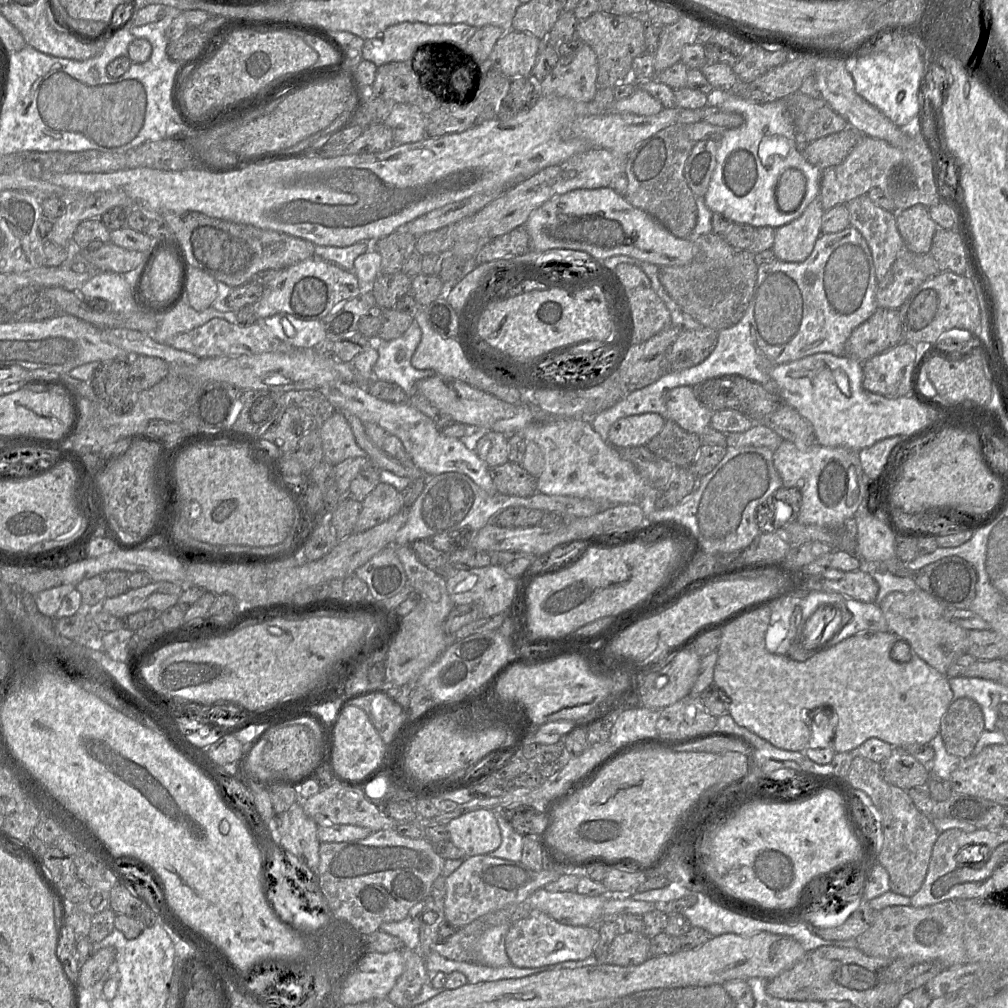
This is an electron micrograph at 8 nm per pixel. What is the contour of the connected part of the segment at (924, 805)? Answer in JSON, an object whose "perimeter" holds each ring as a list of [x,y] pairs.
{"perimeter":[[[909,789],[907,794],[920,812],[930,819],[953,818],[977,829],[999,829],[1007,808],[988,799],[952,792],[945,801],[935,801],[927,791]]]}

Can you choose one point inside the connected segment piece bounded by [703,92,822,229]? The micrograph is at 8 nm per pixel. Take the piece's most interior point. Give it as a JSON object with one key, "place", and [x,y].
{"place":[750,158]}

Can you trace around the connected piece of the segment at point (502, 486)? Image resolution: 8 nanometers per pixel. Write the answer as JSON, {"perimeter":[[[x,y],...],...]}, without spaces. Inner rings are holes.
{"perimeter":[[[508,461],[490,468],[490,476],[497,492],[501,494],[528,497],[537,492],[537,478],[520,464]]]}

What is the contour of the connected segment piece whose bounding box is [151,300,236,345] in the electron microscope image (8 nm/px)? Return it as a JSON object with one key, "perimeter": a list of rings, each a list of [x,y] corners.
{"perimeter":[[[183,300],[170,313],[159,317],[159,325],[151,334],[157,342],[169,345],[169,341],[175,336],[202,326],[213,318],[236,323],[236,311],[220,312],[212,306],[204,311],[195,311]]]}

